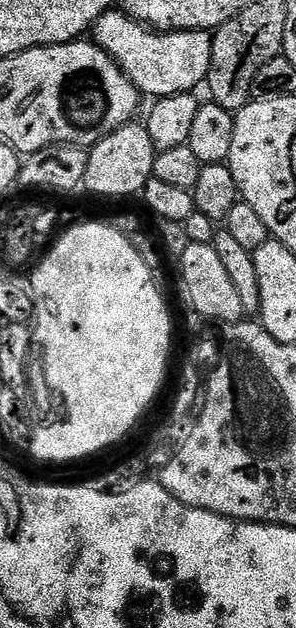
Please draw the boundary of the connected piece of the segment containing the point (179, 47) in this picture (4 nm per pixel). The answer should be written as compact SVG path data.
M124 17L117 23L117 51L115 58L125 76L137 87L142 96L164 97L167 95L183 95L196 92L197 86L204 84L209 78L211 65L211 45L213 36L208 31L167 31L162 33L150 29L146 24L132 17Z

